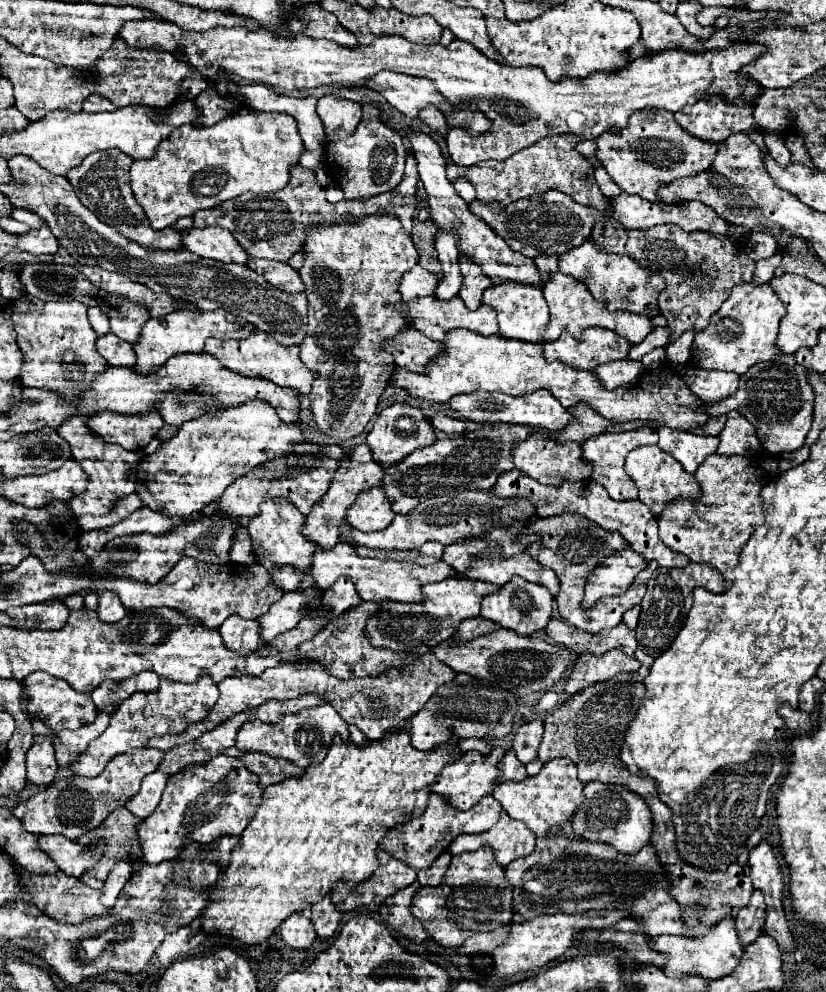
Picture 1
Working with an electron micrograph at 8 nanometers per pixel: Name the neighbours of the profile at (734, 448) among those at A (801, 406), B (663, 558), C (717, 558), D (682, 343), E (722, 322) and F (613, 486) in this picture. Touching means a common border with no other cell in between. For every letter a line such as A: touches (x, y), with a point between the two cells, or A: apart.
A: touches (749, 422)
B: apart
C: touches (736, 454)
D: apart
E: apart
F: apart

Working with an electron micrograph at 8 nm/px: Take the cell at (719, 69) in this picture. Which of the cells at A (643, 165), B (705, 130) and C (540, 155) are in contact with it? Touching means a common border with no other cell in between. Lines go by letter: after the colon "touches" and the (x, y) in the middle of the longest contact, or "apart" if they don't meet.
A: touches (645, 109)
B: touches (710, 96)
C: touches (514, 152)

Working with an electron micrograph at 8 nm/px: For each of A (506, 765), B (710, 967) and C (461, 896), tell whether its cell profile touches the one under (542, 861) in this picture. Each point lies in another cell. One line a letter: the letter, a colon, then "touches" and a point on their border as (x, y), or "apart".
A: touches (514, 780)
B: touches (667, 933)
C: touches (512, 892)

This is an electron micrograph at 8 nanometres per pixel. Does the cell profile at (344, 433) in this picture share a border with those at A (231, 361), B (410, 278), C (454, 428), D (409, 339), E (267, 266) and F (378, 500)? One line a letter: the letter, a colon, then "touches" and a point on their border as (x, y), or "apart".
A: touches (308, 367)
B: touches (401, 279)
C: apart
D: touches (388, 338)
E: touches (302, 281)
F: apart

